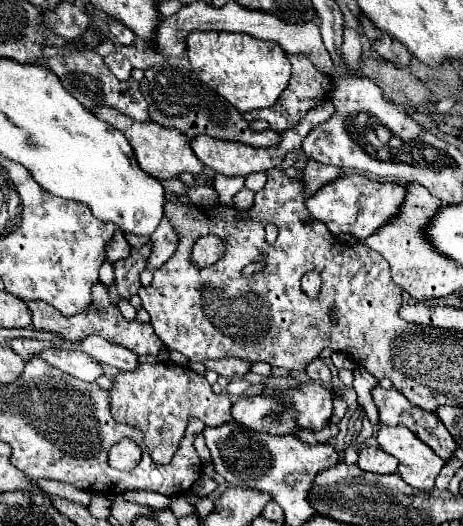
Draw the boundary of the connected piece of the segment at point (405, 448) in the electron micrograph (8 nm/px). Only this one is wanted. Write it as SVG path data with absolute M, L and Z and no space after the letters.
M380 426L378 444L398 460L398 474L418 490L432 490L444 462L404 426Z

